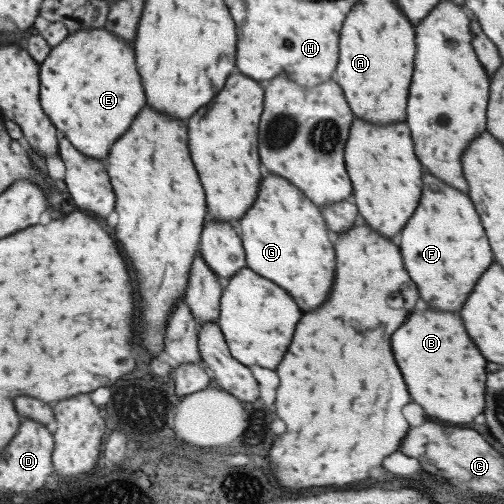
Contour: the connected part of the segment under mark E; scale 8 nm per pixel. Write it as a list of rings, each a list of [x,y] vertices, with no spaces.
[[[105,28],[79,30],[67,34],[57,46],[50,47],[43,62],[38,64],[39,106],[44,116],[49,118],[49,122],[69,140],[69,144],[72,144],[77,152],[89,159],[103,161],[111,145],[129,128],[131,120],[145,104],[139,76],[133,64],[133,48]]]

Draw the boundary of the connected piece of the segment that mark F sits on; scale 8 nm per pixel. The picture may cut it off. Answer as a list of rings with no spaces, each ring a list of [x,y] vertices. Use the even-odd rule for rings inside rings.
[[[423,174],[423,192],[411,220],[399,232],[399,254],[419,298],[441,312],[459,312],[479,276],[489,268],[491,252],[469,198]]]

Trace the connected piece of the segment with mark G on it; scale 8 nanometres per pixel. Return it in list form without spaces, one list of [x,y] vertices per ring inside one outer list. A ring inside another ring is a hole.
[[[271,174],[261,180],[253,204],[238,220],[241,232],[238,237],[242,242],[246,267],[289,292],[295,298],[293,302],[299,306],[299,310],[307,312],[321,306],[329,294],[335,276],[335,255],[332,236],[326,228],[321,210],[299,188],[291,186],[293,184],[287,184],[285,180],[279,180]]]

